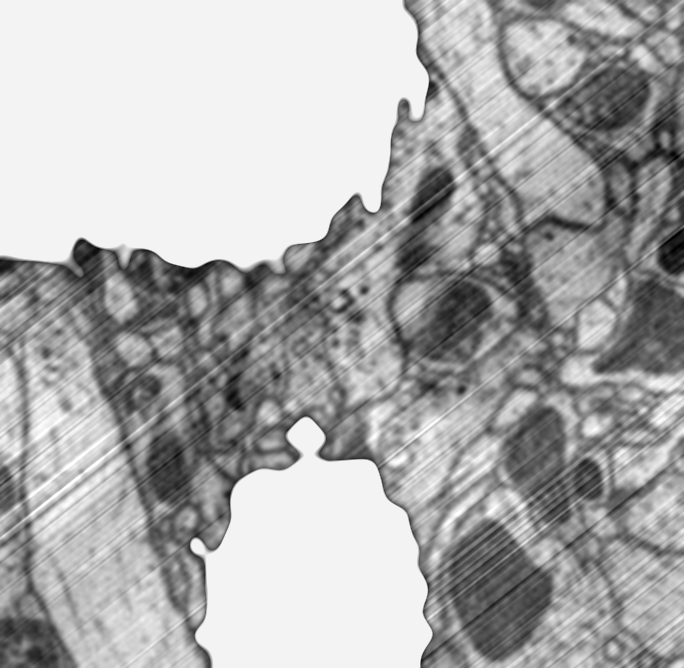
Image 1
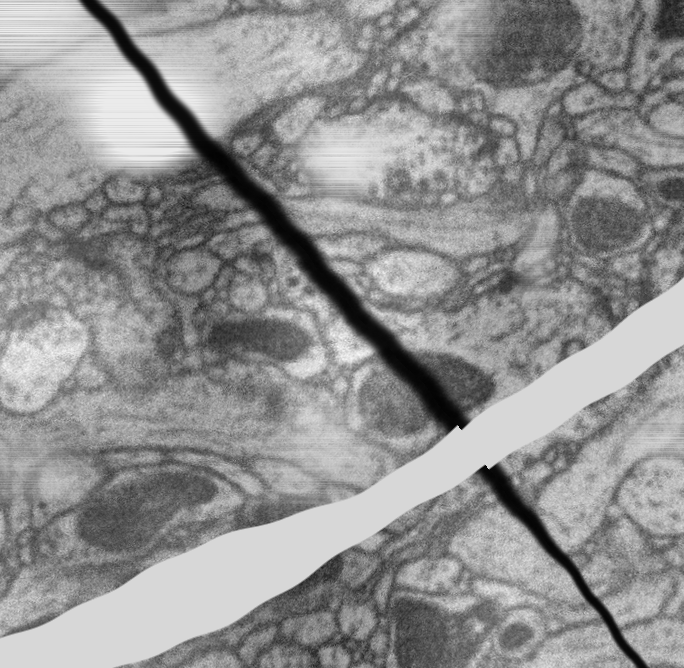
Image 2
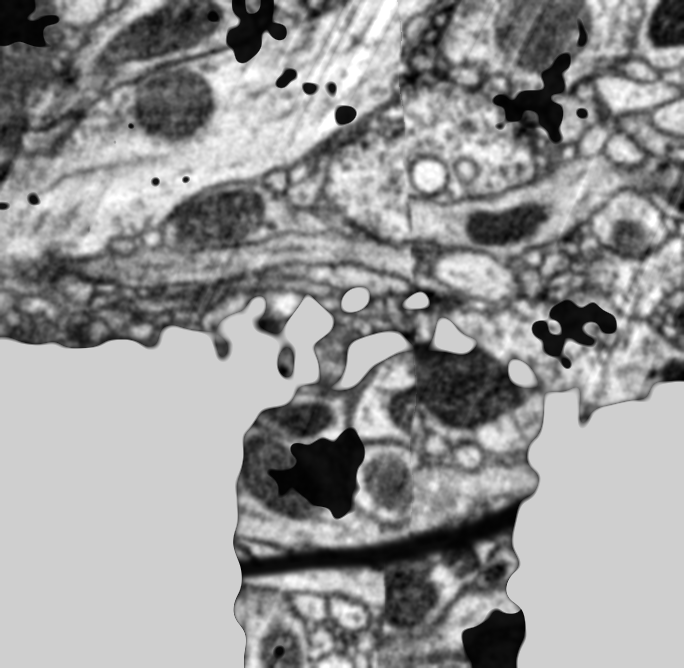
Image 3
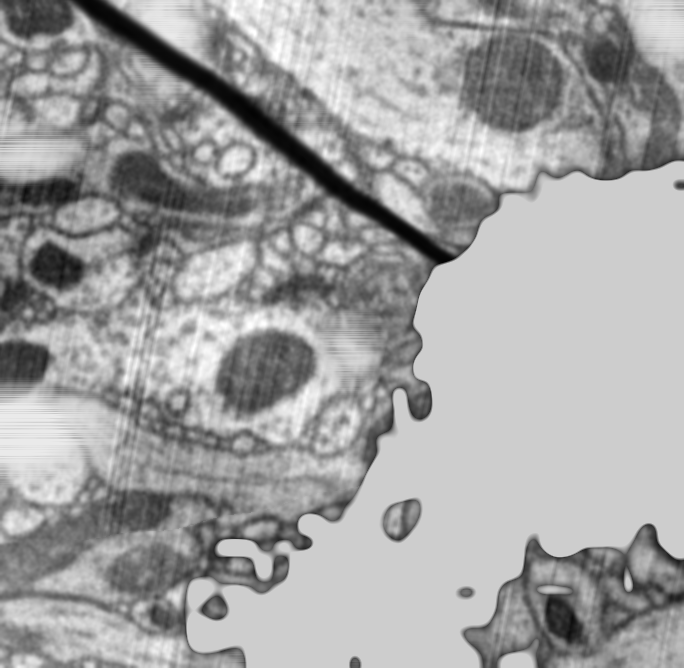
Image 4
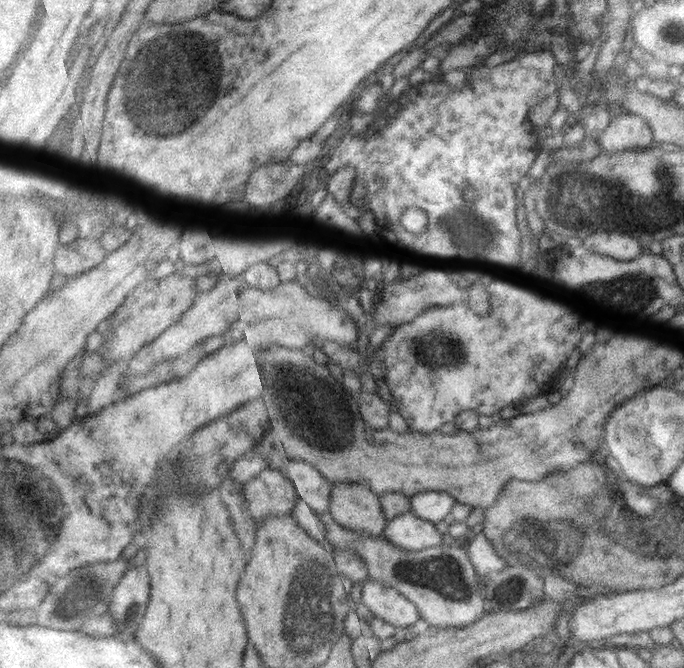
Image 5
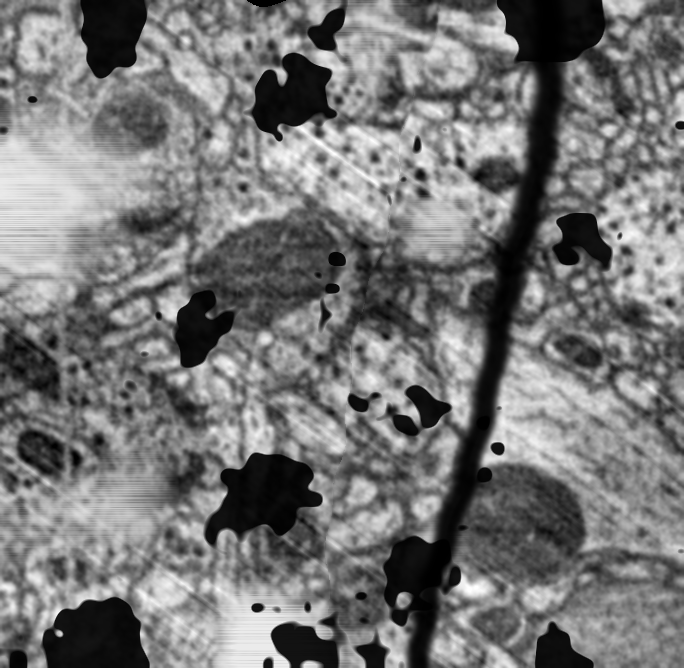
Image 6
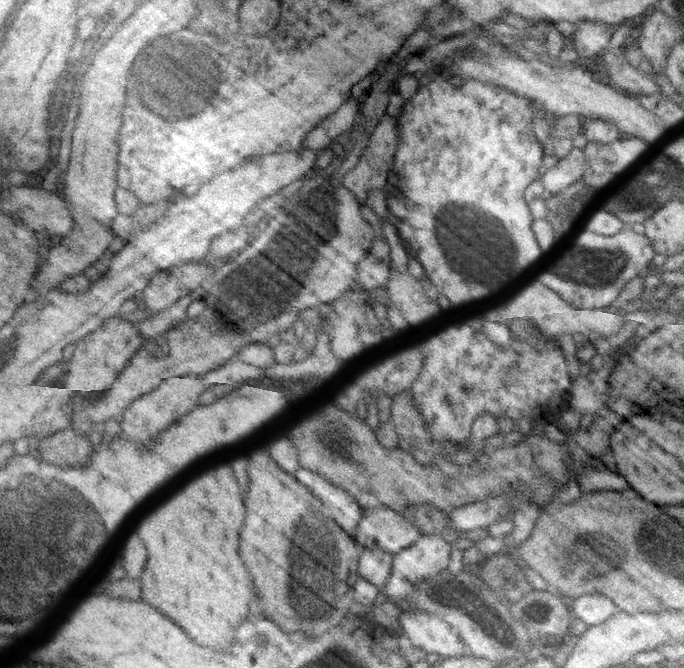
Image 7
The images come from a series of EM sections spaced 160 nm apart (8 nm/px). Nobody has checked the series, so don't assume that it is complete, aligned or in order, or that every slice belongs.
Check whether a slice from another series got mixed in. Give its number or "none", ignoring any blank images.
6

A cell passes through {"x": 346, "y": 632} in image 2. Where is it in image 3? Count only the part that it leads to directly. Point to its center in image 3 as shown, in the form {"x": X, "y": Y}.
{"x": 351, "y": 614}

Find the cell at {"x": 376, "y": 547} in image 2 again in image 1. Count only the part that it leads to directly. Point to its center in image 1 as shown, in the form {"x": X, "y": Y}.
{"x": 519, "y": 401}

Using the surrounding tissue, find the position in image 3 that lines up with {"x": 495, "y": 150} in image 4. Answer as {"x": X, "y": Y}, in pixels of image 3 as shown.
{"x": 196, "y": 169}

